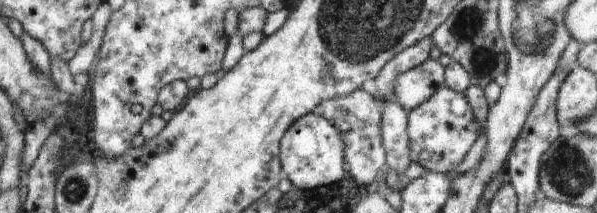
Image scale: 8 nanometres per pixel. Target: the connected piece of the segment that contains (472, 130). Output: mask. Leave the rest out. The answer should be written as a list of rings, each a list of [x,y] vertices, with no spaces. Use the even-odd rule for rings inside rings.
[[[444,85],[408,113],[411,162],[420,162],[428,172],[452,172],[462,162],[481,132],[465,93],[457,93]]]

